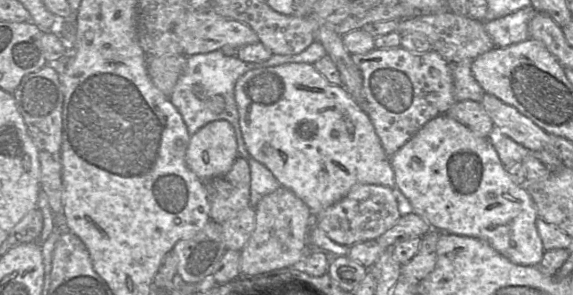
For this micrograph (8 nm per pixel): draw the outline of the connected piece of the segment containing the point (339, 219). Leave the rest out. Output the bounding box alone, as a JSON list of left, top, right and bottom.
[316,184,401,246]

